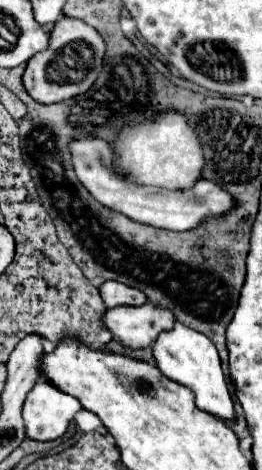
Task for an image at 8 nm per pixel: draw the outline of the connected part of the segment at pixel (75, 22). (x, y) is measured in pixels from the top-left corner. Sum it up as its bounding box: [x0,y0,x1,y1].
[24,17,106,103]

